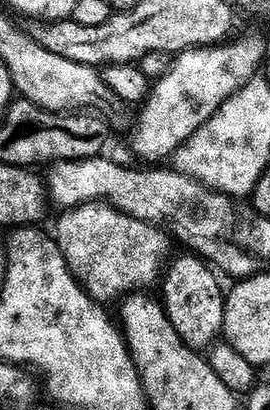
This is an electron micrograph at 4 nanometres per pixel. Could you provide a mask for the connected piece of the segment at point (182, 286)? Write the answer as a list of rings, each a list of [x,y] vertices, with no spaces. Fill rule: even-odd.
[[[186,252],[170,266],[170,271],[161,279],[160,301],[166,307],[166,315],[172,320],[172,328],[193,350],[205,351],[219,339],[224,331],[227,291],[222,290],[223,279],[205,258],[194,252]],[[219,278],[219,279],[218,279]],[[222,281],[222,282],[221,282]]]

